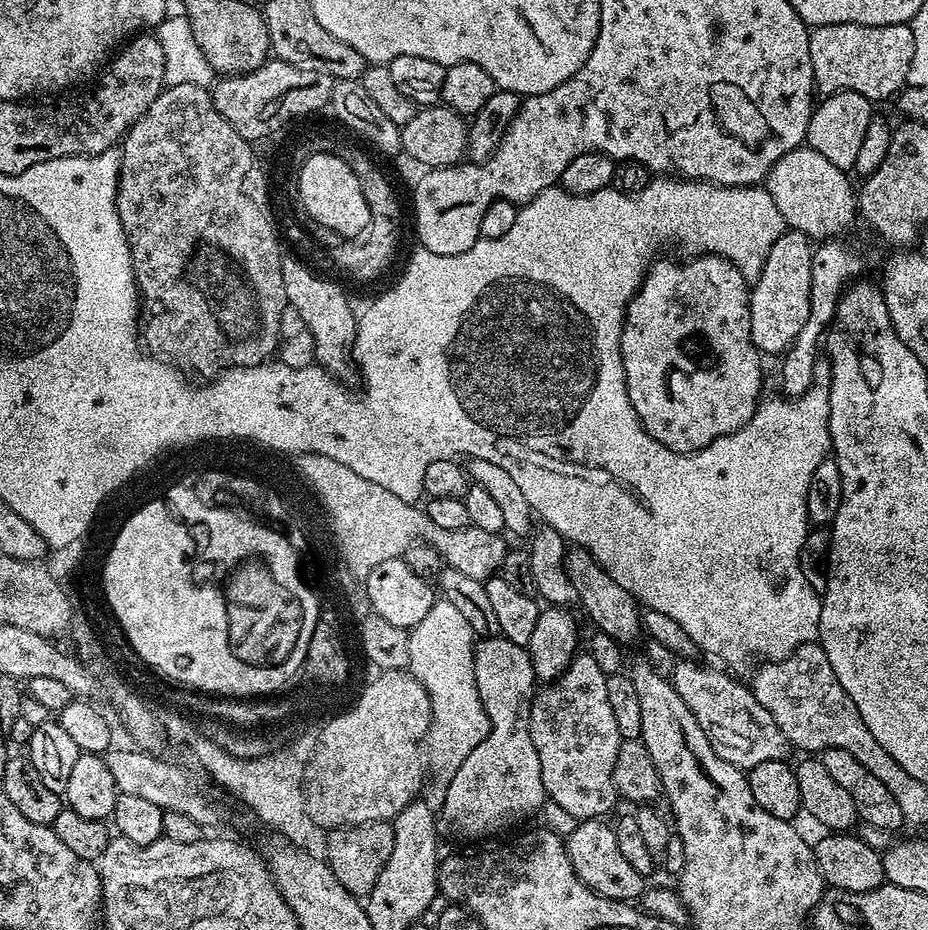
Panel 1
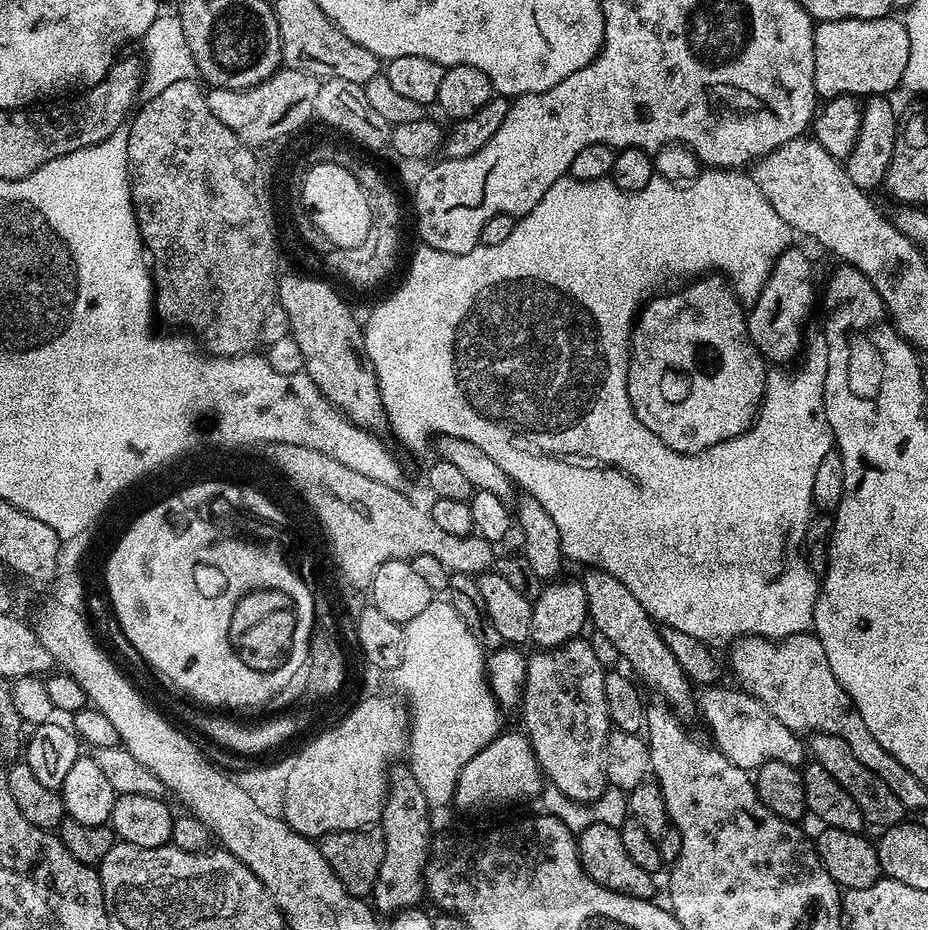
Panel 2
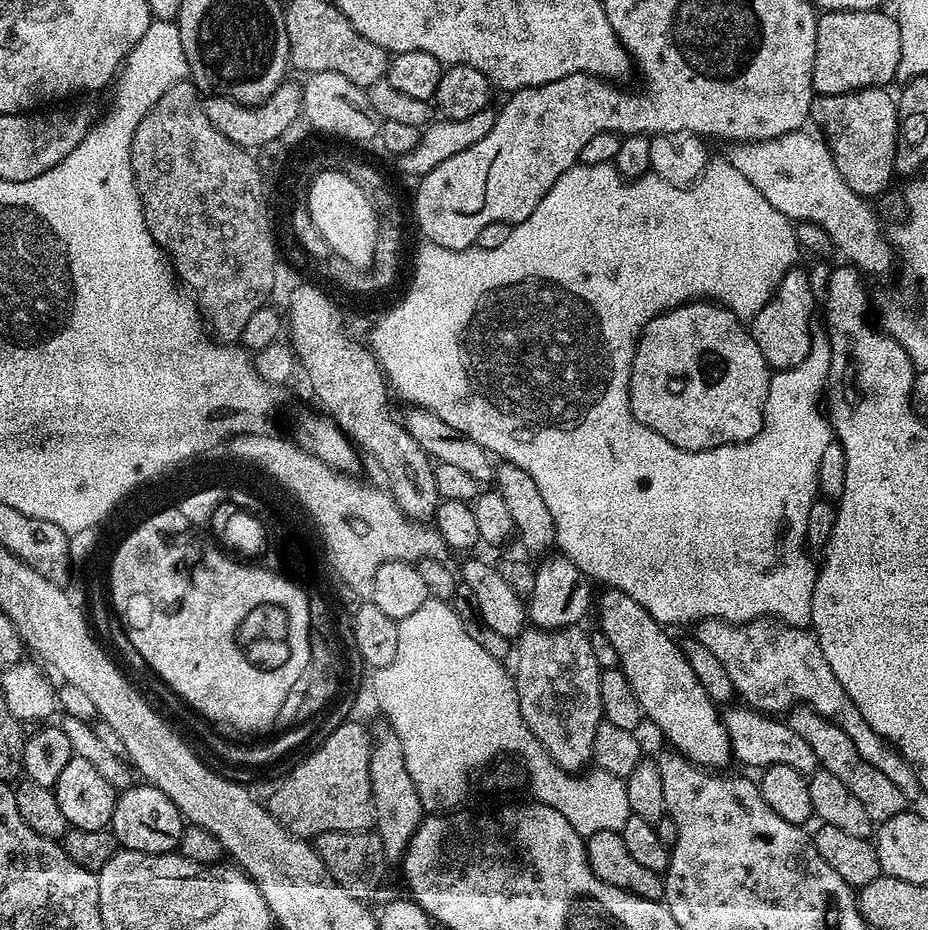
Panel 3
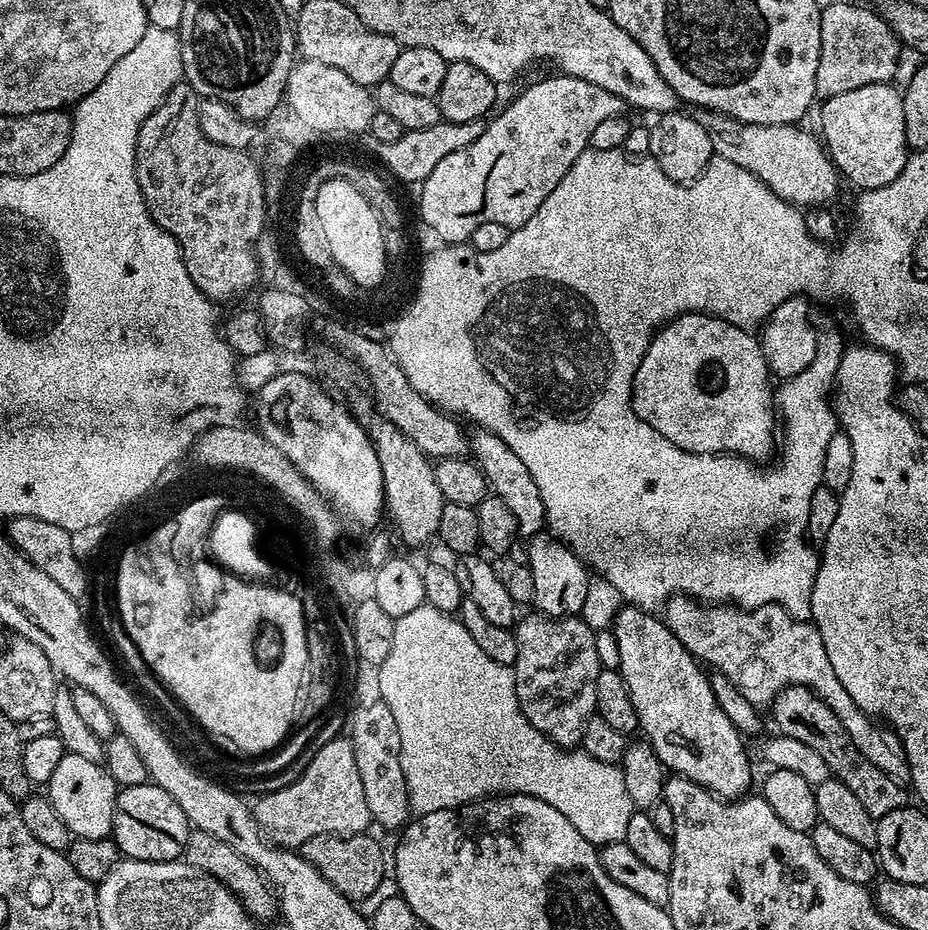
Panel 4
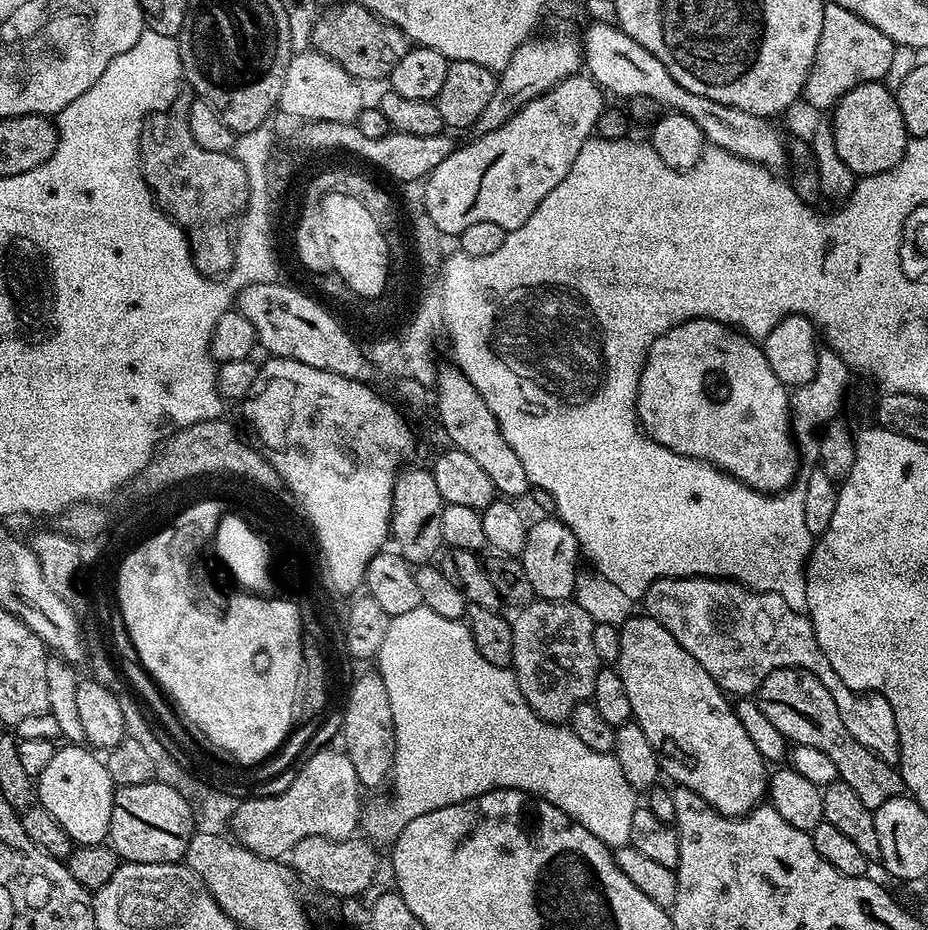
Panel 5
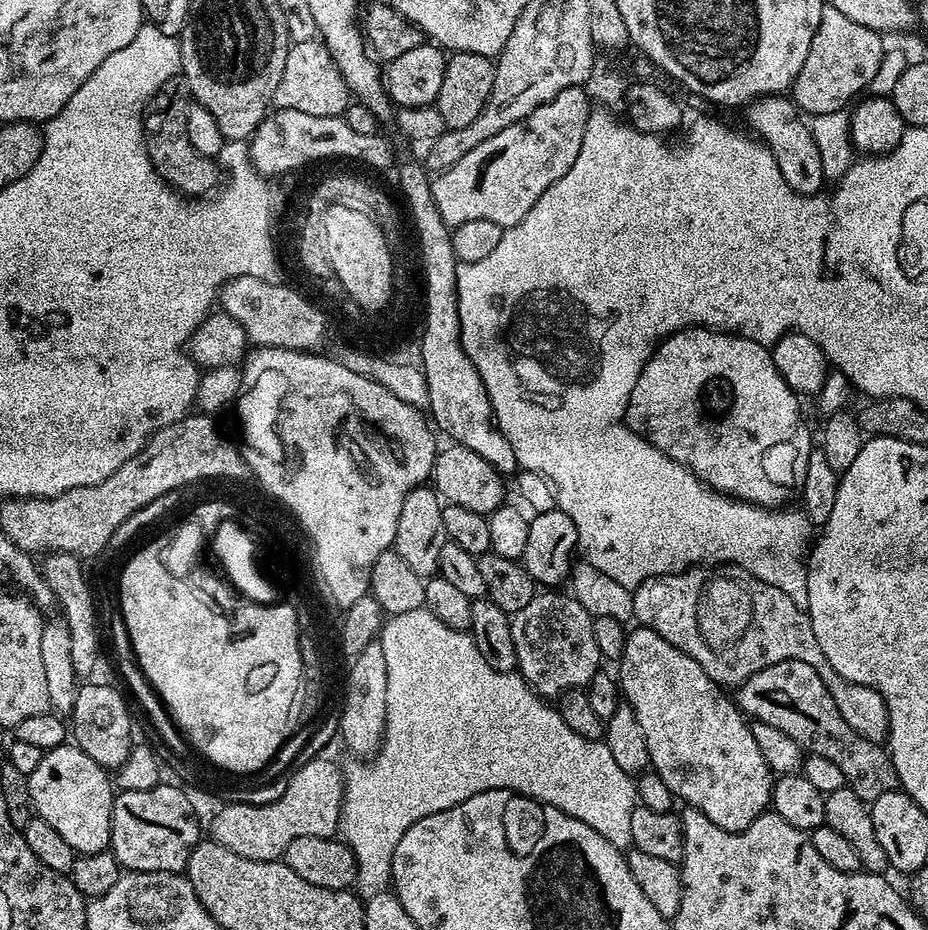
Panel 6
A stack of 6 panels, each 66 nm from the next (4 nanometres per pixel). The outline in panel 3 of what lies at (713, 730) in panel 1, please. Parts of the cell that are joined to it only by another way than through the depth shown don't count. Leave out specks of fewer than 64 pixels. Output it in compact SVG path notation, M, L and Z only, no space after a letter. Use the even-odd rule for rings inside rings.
M729 707L723 713L722 719L732 743L732 755L737 761L749 764L750 767L756 768L755 770L763 770L772 764L781 764L805 774L817 771L818 765L813 748L801 736L794 734L794 730L790 730L787 723L780 721L779 724L776 721L779 719L757 712L755 708L736 707Z

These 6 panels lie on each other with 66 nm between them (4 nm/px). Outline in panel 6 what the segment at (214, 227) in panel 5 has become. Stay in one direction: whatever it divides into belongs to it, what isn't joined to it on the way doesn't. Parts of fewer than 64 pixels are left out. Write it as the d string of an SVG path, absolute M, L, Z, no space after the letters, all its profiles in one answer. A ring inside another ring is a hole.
M182 102L173 108L164 108L161 112L149 111L144 118L144 143L148 146L148 156L157 174L167 184L185 197L204 198L221 183L222 172L213 157L198 154L198 150L190 146L190 138L186 138L187 109L188 104Z

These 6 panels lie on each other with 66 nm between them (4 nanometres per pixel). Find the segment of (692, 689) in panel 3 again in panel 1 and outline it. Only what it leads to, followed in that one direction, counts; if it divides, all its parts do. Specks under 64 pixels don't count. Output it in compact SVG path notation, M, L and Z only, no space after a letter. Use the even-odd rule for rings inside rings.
M569 547L564 554L566 574L576 591L579 607L584 607L586 615L592 619L592 628L604 632L621 646L628 646L631 640L641 639L642 608L641 605L589 554L585 548Z

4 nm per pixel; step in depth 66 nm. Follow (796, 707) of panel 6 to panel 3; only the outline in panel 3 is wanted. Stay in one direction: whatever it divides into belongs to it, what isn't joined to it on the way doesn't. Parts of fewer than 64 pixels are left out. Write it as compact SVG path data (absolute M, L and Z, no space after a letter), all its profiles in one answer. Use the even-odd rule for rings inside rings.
M807 706L791 709L787 713L786 723L790 730L794 730L794 734L801 736L813 748L816 763L823 771L834 774L834 778L842 778L843 784L850 789L850 794L858 798L858 803L866 809L866 814L870 814L873 822L894 818L894 814L902 814L909 807L910 801L902 794L902 790L898 790L898 786L894 786L894 782L890 782L882 770L870 766L870 762L866 762L858 750L854 750L854 742L850 742L846 730L830 723L822 714Z

